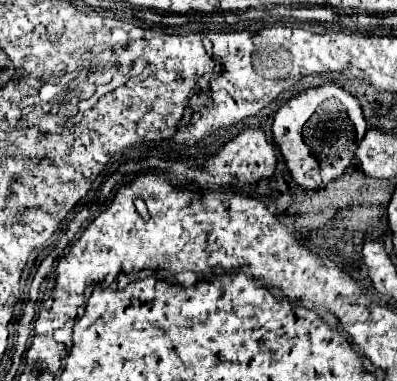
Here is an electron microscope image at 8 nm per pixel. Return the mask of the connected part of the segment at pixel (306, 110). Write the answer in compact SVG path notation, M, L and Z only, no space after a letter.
M325 84L291 98L273 120L273 140L287 164L293 182L305 190L319 190L341 176L365 136L365 120L357 98L339 88Z

